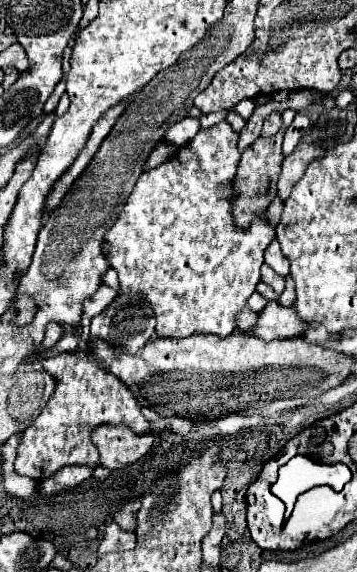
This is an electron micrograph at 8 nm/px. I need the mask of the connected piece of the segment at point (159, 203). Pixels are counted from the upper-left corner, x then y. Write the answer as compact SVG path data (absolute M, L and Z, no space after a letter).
M223 120L223 122L219 122L219 124L211 126L211 128L201 128L195 134L195 138L187 146L181 146L179 152L173 158L169 158L167 162L159 164L157 168L147 170L147 172L141 174L141 178L137 180L131 196L127 198L127 202L123 206L123 212L119 214L117 222L113 224L113 228L105 236L105 246L109 246L109 262L111 262L111 268L115 268L119 272L121 290L137 290L151 304L151 308L155 312L155 318L157 318L155 330L157 330L159 336L165 336L165 338L187 338L187 336L191 336L195 332L227 336L235 328L237 312L245 306L247 298L255 292L255 286L259 282L259 268L263 264L263 252L275 240L275 230L265 220L253 222L253 226L249 230L241 230L241 228L237 228L233 224L233 218L231 218L231 198L233 198L231 180L233 180L233 174L237 172L237 162L239 162L239 156L241 156L241 152L237 150L237 138L239 138L239 134L231 128L231 124L227 120Z

